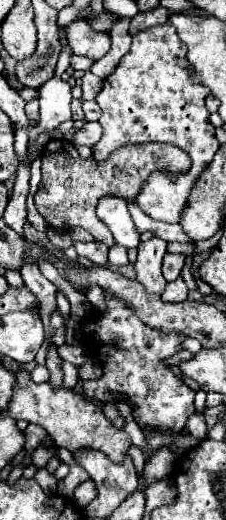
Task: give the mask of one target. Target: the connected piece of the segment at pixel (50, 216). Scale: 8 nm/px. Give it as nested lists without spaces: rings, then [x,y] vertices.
[[[50,140],[42,152],[42,184],[34,196],[36,210],[44,220],[60,230],[68,230],[72,226],[82,226],[96,240],[112,246],[112,232],[108,226],[96,216],[96,204],[104,196],[132,198],[135,202],[136,192],[148,178],[154,168],[168,168],[170,172],[188,172],[190,160],[188,154],[172,144],[134,144],[124,146],[104,162],[82,160],[72,142],[64,144],[64,140]]]

